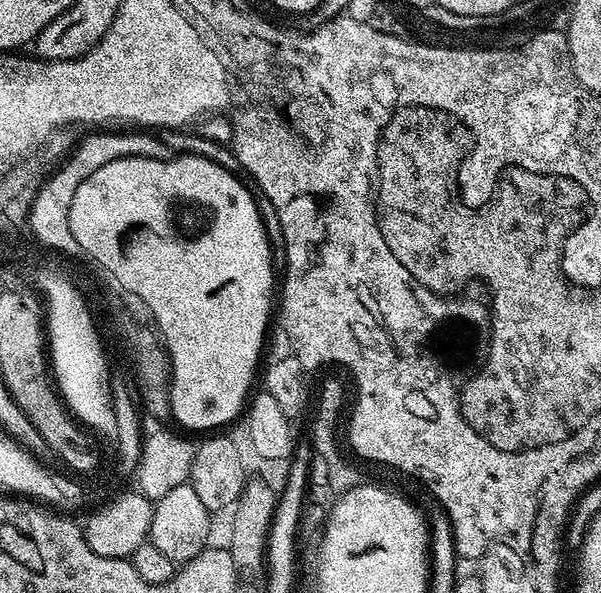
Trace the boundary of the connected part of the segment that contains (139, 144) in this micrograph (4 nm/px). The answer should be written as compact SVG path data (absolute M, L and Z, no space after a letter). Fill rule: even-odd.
M94 130L89 134L83 135L78 140L76 147L67 155L66 165L55 167L50 176L40 186L36 194L38 201L36 208L46 208L50 212L48 218L60 218L60 236L64 240L64 246L74 246L73 237L70 237L69 229L66 228L66 207L71 197L76 197L76 190L80 190L80 182L88 178L88 174L96 174L100 166L108 166L108 162L116 162L116 158L156 158L157 160L168 160L172 153L168 146L157 135L151 134L146 130L134 130L138 132L102 132L106 130ZM150 135L150 136L149 136Z

